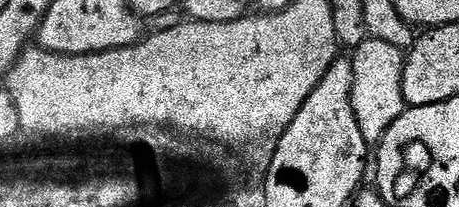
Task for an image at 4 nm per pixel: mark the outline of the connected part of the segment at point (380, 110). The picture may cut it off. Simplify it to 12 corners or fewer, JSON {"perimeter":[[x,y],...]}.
{"perimeter":[[367,37],[353,50],[353,110],[376,145],[406,110],[405,54]]}

